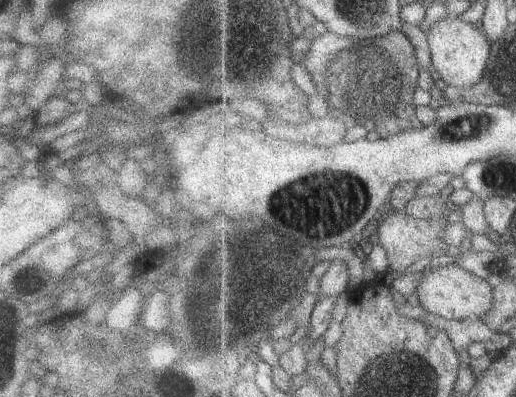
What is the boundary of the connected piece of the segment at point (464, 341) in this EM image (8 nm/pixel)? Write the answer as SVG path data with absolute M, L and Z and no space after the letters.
M435 314L427 317L427 324L446 330L452 337L458 351L466 350L469 345L485 342L495 337L495 331L487 325L485 319L445 319Z

